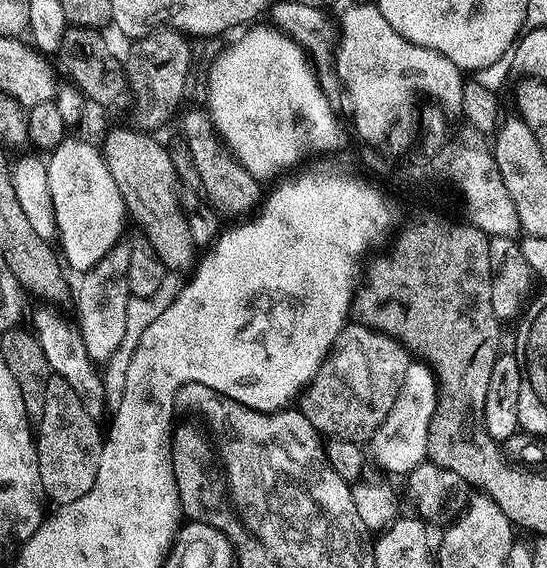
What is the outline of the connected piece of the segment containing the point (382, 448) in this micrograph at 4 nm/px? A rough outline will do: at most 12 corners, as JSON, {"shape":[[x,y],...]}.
{"shape":[[409,362],[394,409],[370,440],[382,470],[428,459],[435,371]]}

